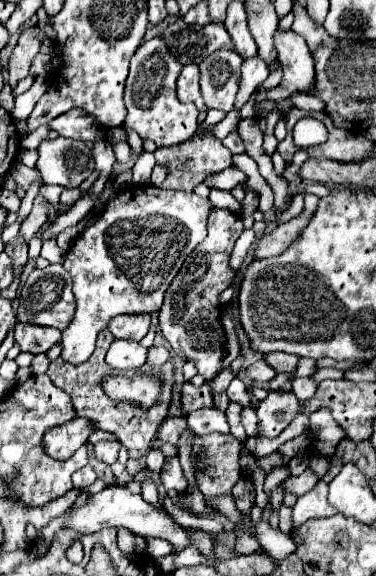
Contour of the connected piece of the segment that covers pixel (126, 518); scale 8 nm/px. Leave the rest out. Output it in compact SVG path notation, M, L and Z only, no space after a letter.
M108 486L108 488L104 488L102 492L92 494L89 503L82 508L68 510L68 512L64 512L62 516L50 520L50 524L44 526L44 528L38 532L38 536L36 536L36 540L34 540L34 546L32 546L32 552L40 554L40 556L42 556L44 552L48 552L52 540L54 540L56 534L58 534L60 530L64 530L64 528L74 530L78 538L80 538L80 536L86 536L86 534L94 534L94 532L98 532L98 530L102 530L102 528L128 528L128 530L132 530L134 534L144 536L144 538L148 538L148 536L152 536L152 538L164 538L164 540L168 540L174 548L186 548L186 546L190 546L190 544L188 544L188 530L186 530L186 528L182 528L178 522L174 522L164 510L152 508L148 502L142 500L140 494L138 494L138 496L136 496L136 494L130 494L130 490L124 488L124 486Z

